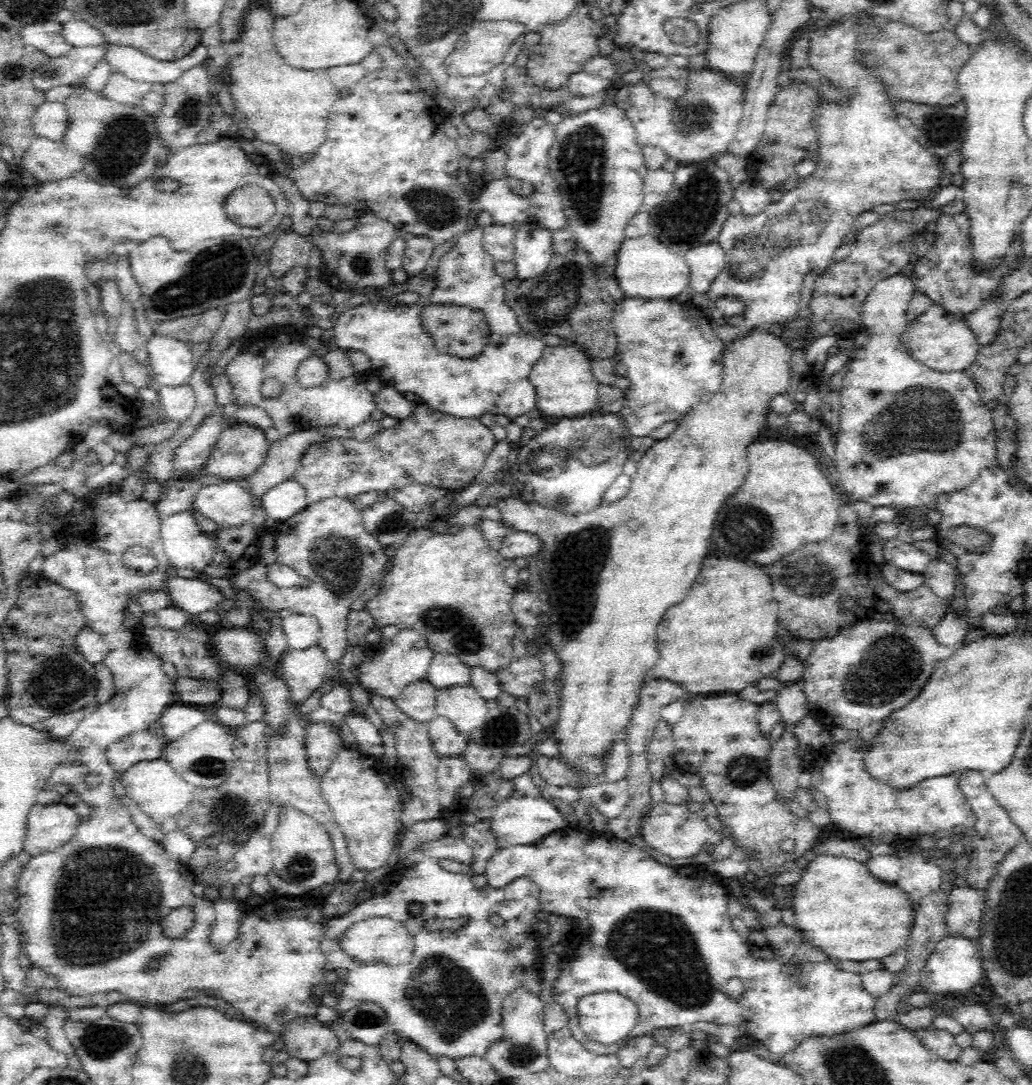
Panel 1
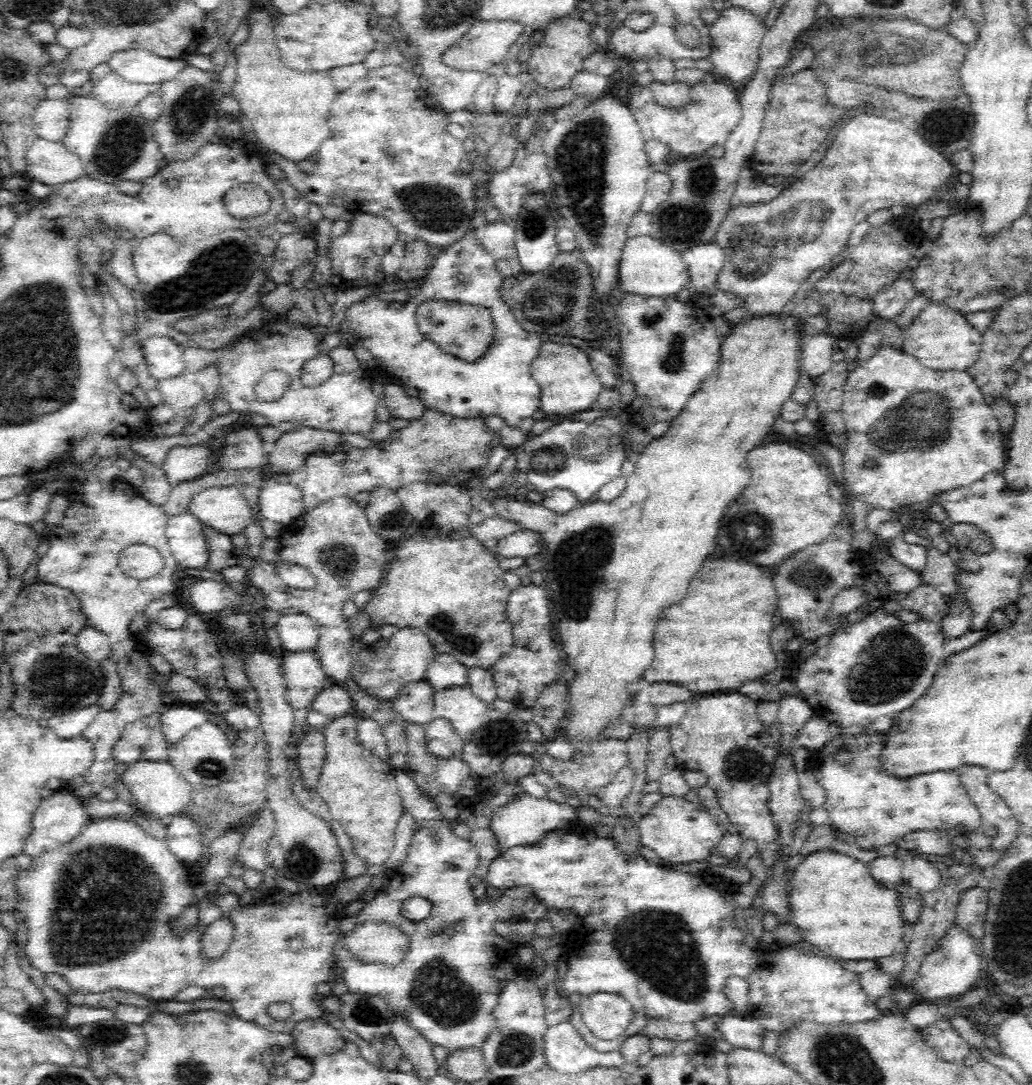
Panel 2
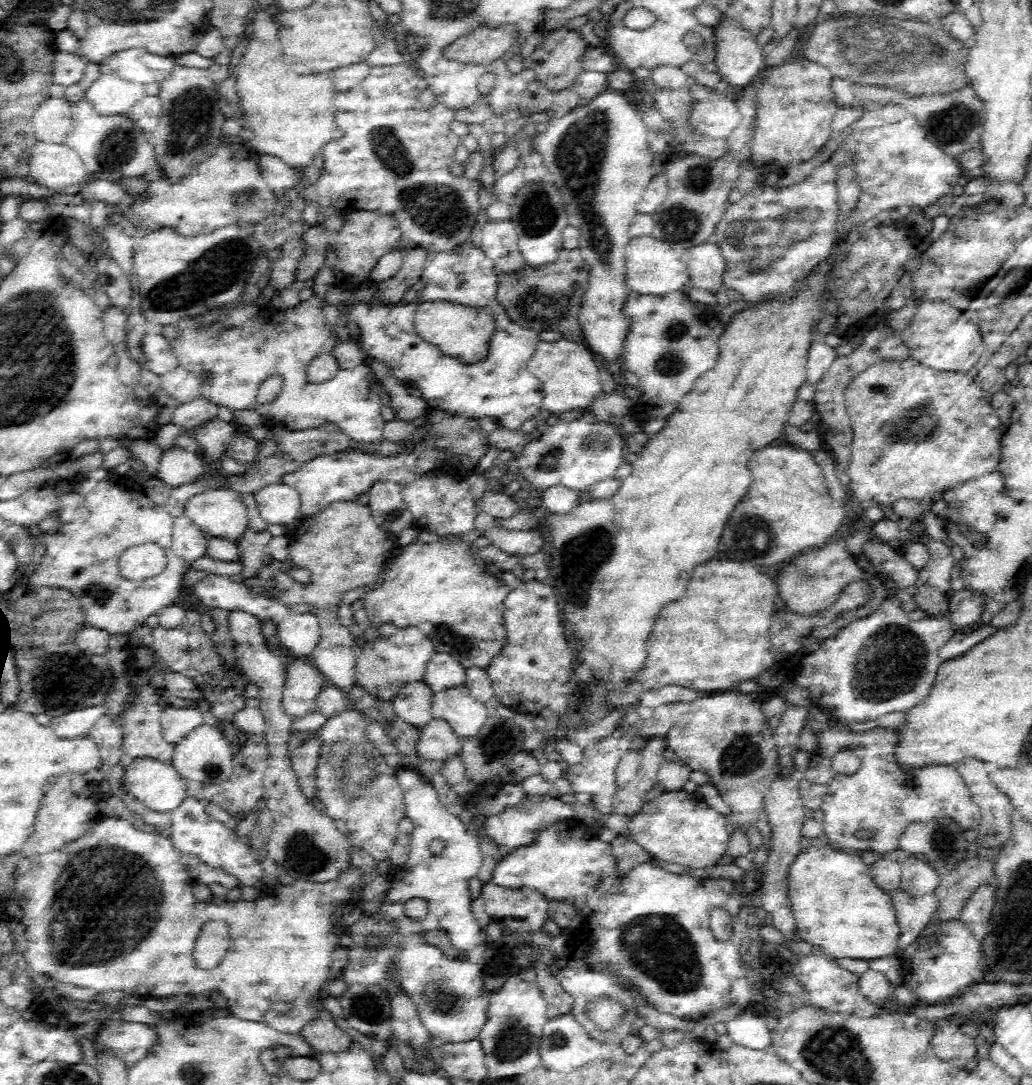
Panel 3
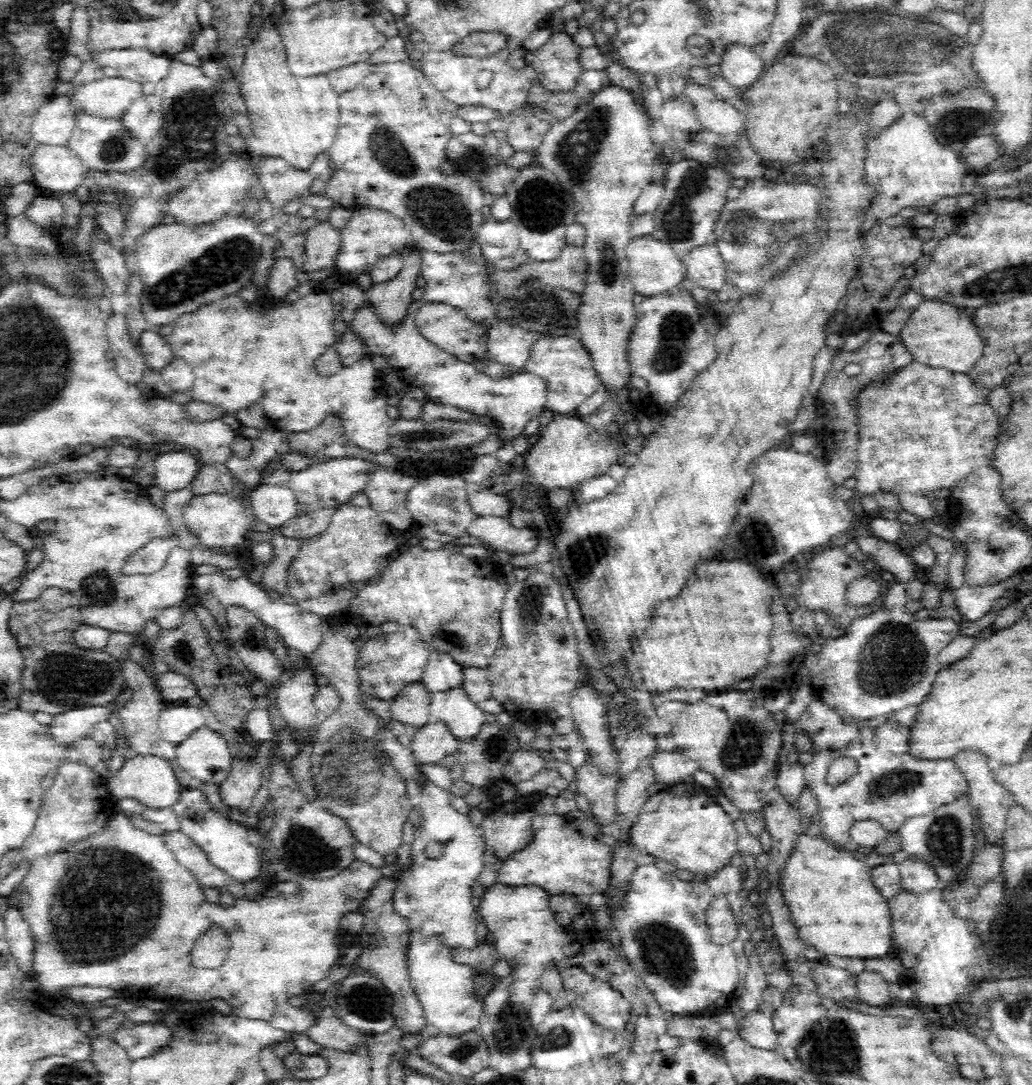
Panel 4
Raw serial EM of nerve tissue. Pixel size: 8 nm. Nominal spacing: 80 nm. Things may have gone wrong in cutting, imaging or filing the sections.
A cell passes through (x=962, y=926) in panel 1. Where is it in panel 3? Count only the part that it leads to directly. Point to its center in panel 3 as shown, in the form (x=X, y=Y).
(x=978, y=910)

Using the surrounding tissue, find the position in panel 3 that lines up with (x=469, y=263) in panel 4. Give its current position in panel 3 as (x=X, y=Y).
(x=469, y=263)

